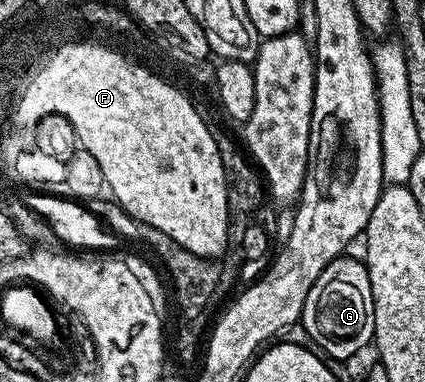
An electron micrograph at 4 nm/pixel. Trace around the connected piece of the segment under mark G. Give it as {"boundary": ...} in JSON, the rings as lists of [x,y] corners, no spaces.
{"boundary":[[[343,254],[324,266],[324,274],[316,278],[316,286],[308,290],[301,323],[314,342],[313,347],[331,360],[349,361],[349,356],[369,345],[374,339],[374,299],[365,263]]]}

